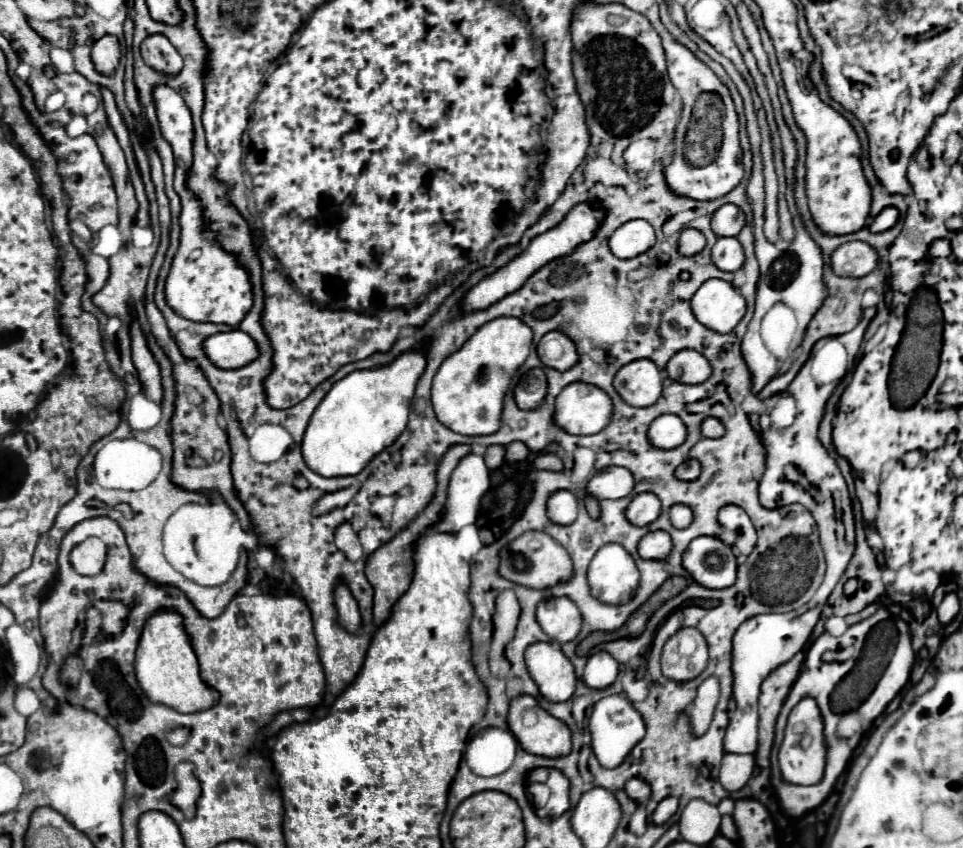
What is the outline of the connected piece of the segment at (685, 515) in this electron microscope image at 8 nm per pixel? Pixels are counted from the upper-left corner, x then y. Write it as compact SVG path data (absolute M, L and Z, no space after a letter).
M675 504L671 510L669 510L669 520L675 528L687 528L693 520L693 514L691 514L691 508L685 506L685 504Z

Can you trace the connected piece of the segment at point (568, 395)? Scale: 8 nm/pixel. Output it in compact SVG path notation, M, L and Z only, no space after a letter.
M573 382L555 400L553 422L569 434L595 434L611 418L611 398L597 386Z

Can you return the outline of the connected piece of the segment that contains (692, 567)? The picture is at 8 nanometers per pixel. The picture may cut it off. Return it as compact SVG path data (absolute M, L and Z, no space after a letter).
M699 536L687 546L683 568L705 588L729 588L737 578L737 560L731 546L713 536Z

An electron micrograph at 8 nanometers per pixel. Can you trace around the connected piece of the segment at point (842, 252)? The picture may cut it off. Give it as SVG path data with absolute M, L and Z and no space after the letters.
M847 242L839 246L831 256L831 268L837 276L861 278L877 266L875 250L865 242Z

